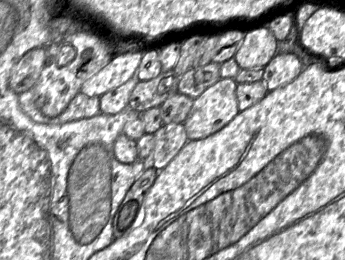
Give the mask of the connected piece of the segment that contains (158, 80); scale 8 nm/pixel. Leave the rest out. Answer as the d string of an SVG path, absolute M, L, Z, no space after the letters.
M171 70L163 71L151 80L139 80L131 93L128 107L138 113L160 107L170 96L178 92L179 78Z

